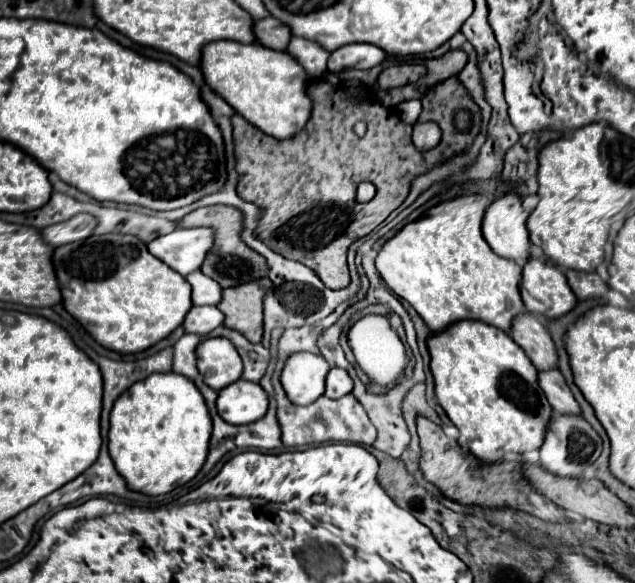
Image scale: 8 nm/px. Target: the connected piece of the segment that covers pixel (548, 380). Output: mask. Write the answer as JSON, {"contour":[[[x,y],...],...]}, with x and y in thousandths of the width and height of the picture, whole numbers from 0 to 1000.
{"contour":[[[879,635],[869,638],[854,638],[847,642],[850,648],[850,666],[857,669],[863,690],[869,693],[872,707],[879,710],[901,710],[901,714],[917,714],[917,700],[901,679],[901,669],[894,666],[888,645]]]}

